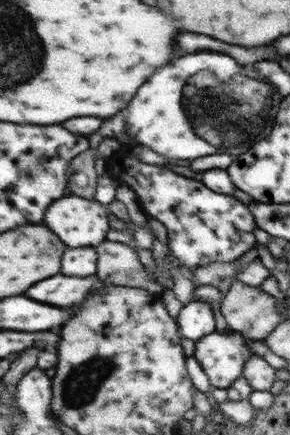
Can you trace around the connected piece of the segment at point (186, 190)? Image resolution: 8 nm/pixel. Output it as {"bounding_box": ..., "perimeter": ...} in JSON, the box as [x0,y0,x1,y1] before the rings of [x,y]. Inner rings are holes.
{"bounding_box":[95,154,258,270],"perimeter":[[[129,154],[123,158],[119,168],[111,165],[107,172],[98,178],[95,198],[106,206],[115,200],[115,182],[124,183],[131,188],[137,194],[145,215],[153,215],[167,227],[168,247],[184,268],[197,270],[200,266],[207,266],[210,262],[233,262],[257,246],[253,232],[258,226],[248,205],[243,204],[233,195],[211,190],[210,187],[203,184],[199,177],[187,178],[167,169],[164,165],[146,164]]]}

